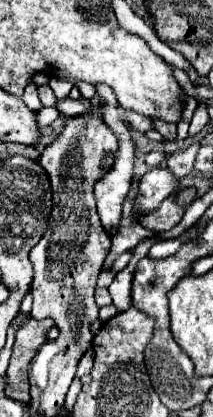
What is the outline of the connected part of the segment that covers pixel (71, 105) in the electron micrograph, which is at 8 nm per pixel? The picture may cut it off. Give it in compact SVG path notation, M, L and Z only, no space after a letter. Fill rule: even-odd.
M66 97L66 99L60 99L58 103L56 103L56 109L60 111L60 115L64 115L64 117L74 117L74 115L82 115L84 111L88 111L92 107L92 103L88 101L88 99L70 99L70 97Z

